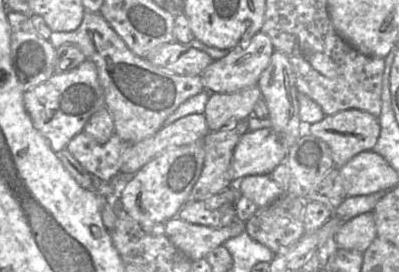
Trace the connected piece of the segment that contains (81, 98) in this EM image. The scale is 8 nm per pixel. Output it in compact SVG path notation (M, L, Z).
M89 60L70 70L55 73L45 82L26 91L23 100L33 126L46 138L55 153L66 148L75 135L83 132L88 119L106 107L96 65Z

